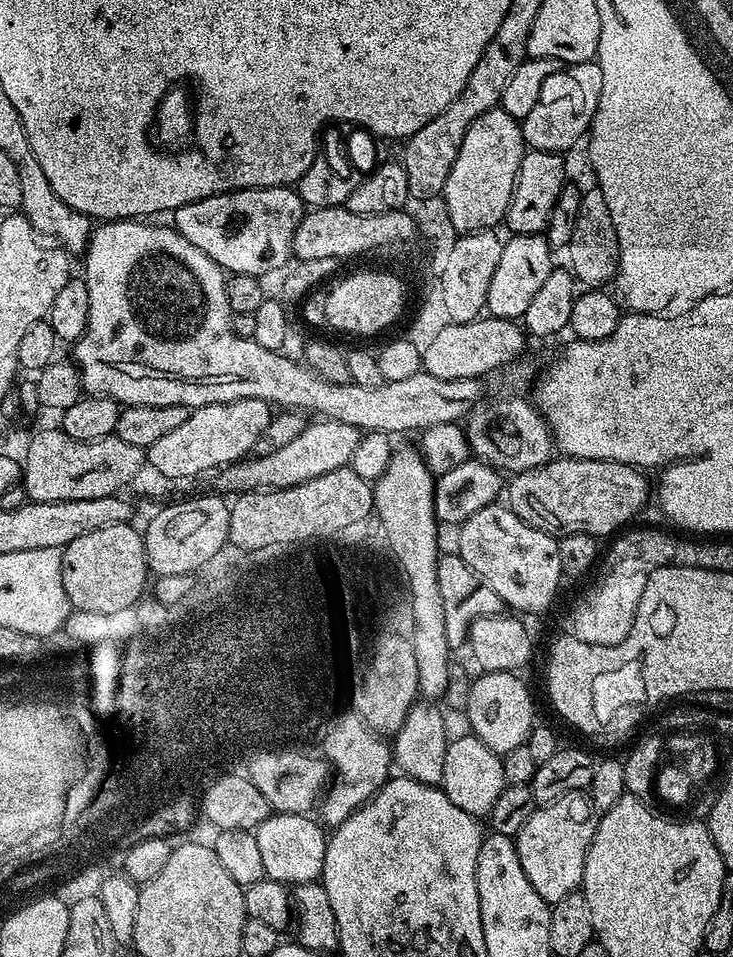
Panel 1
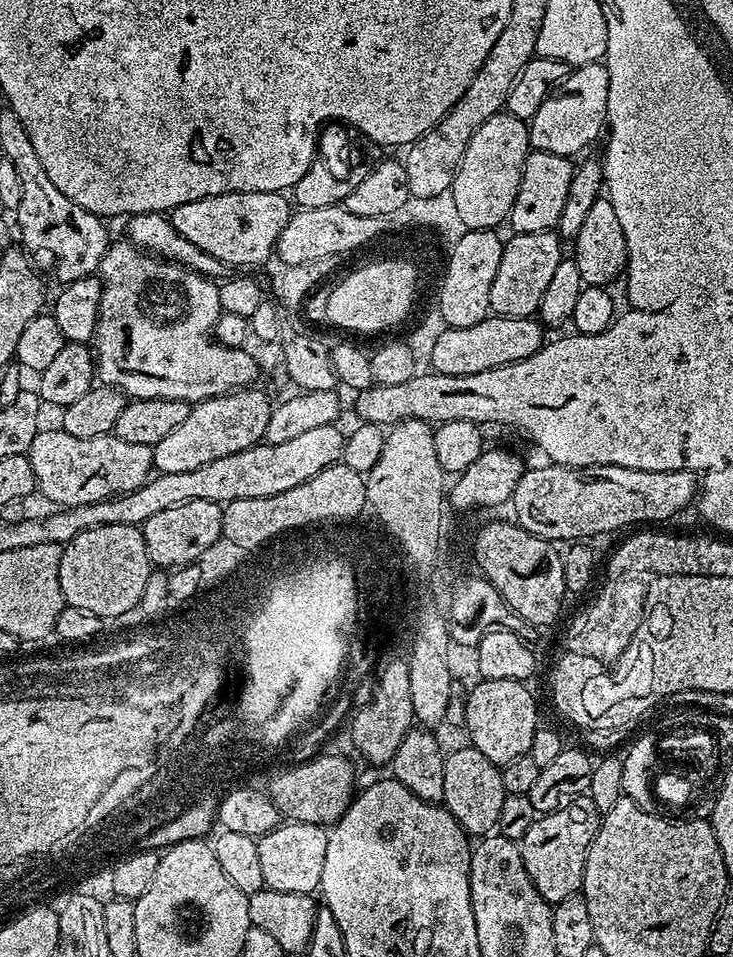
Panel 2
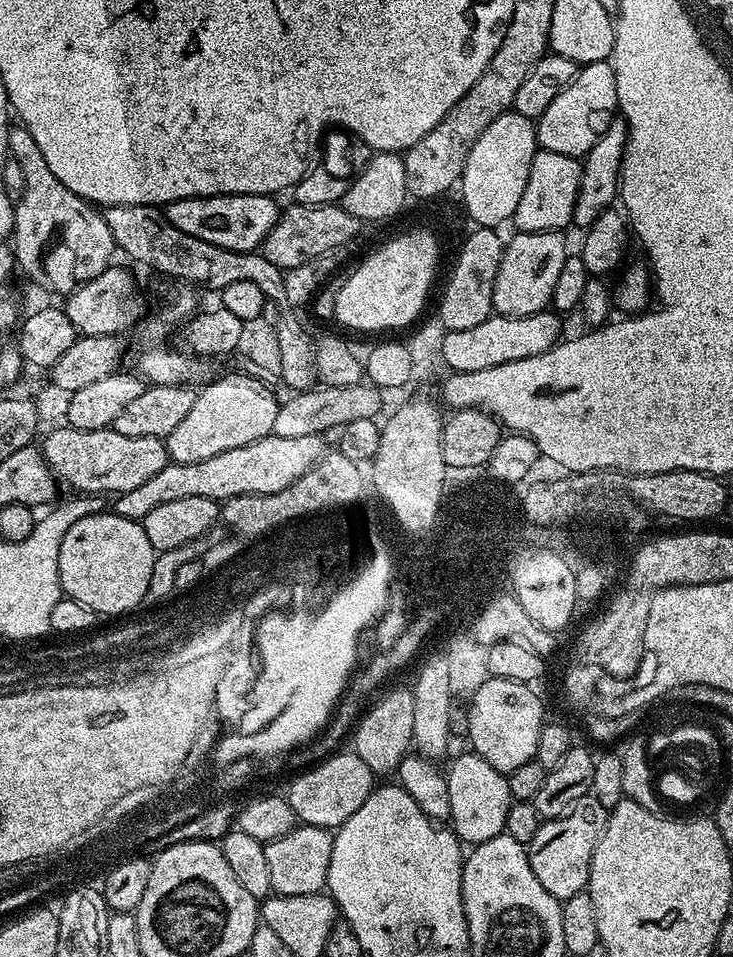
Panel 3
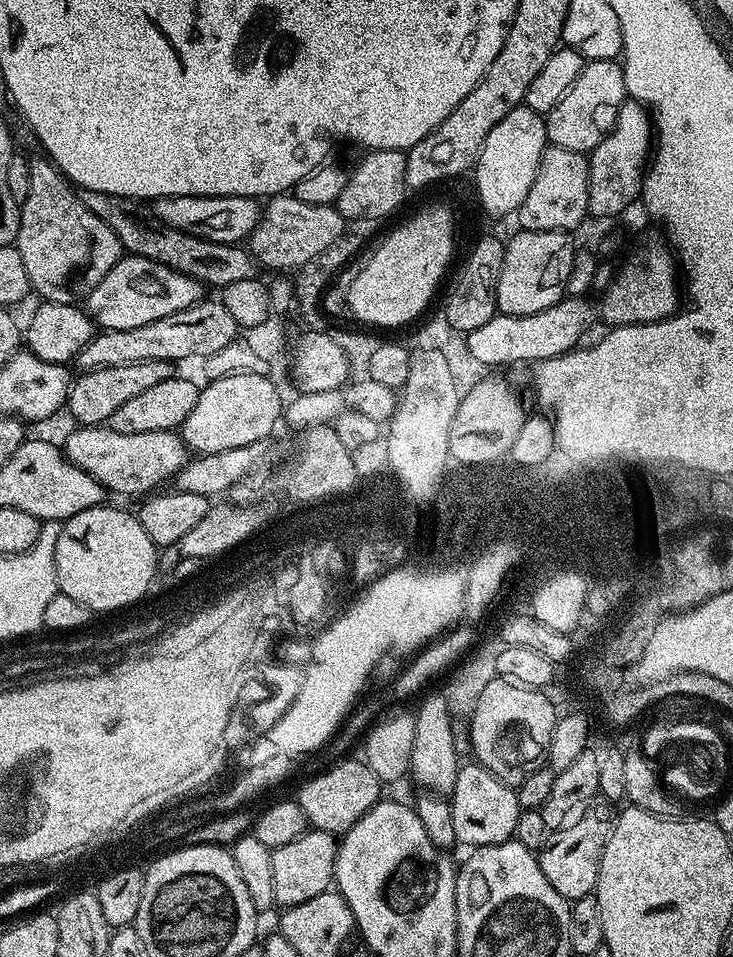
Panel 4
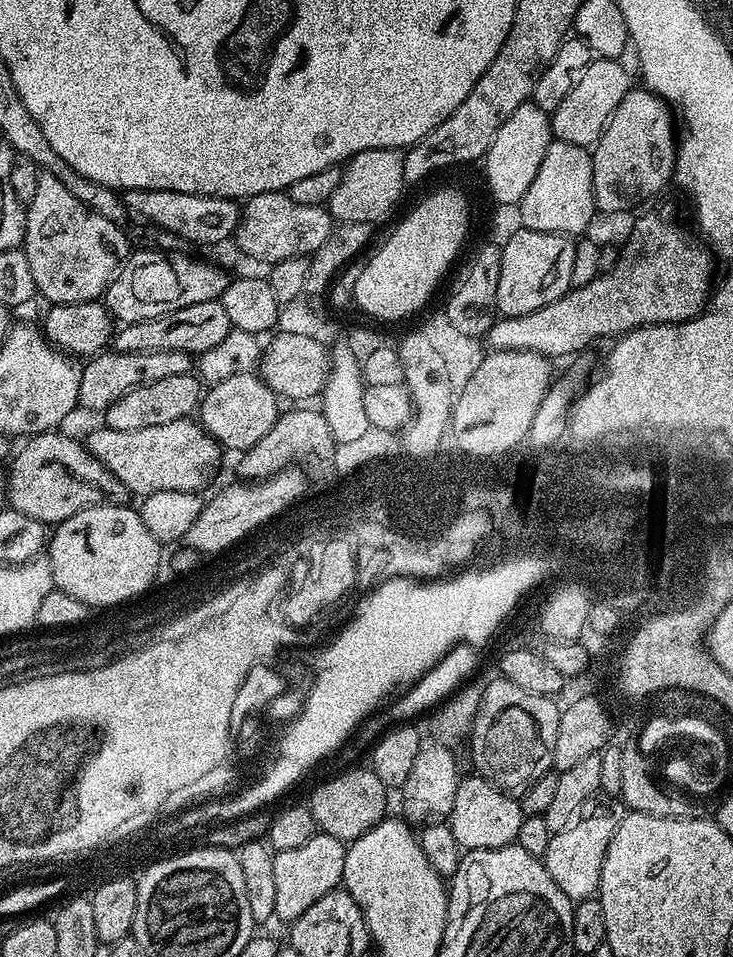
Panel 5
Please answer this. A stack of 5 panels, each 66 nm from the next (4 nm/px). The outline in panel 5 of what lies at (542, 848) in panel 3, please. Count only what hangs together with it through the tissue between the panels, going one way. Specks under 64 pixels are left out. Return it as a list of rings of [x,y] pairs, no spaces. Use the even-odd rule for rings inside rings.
[[[604,794],[589,803],[586,814],[581,815],[571,828],[552,833],[550,846],[542,858],[544,869],[550,878],[554,878],[558,890],[562,890],[562,894],[566,894],[569,900],[579,902],[599,893],[606,850],[625,815],[624,801],[615,795]]]

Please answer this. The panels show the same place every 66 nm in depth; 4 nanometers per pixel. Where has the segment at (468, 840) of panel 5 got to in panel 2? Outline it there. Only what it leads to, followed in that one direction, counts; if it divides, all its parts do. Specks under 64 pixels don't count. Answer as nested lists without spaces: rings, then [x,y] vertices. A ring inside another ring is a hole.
[[[465,746],[450,751],[444,757],[443,807],[448,809],[469,837],[480,838],[491,833],[500,823],[500,811],[505,798],[501,769],[477,748]]]

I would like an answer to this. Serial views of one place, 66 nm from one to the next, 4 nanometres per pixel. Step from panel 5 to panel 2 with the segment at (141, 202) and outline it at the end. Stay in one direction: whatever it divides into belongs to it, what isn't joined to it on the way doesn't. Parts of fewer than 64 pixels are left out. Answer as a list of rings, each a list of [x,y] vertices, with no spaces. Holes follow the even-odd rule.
[[[227,192],[173,208],[170,219],[177,233],[225,266],[260,264],[273,259],[276,243],[288,225],[290,200],[279,192]]]

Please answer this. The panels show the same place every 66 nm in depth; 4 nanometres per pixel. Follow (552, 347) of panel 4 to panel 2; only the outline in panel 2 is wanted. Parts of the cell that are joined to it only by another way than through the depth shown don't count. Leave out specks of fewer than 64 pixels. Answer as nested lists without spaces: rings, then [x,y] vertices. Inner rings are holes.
[[[489,315],[482,322],[465,328],[445,327],[434,342],[430,368],[433,372],[450,374],[478,374],[482,370],[503,364],[517,364],[530,358],[546,343],[545,329],[539,319],[527,316]]]

